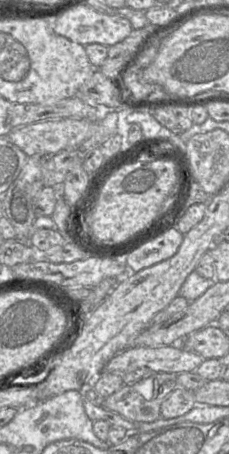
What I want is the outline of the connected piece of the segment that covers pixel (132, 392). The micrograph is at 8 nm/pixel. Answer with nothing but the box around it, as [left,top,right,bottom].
[102,373,177,423]

